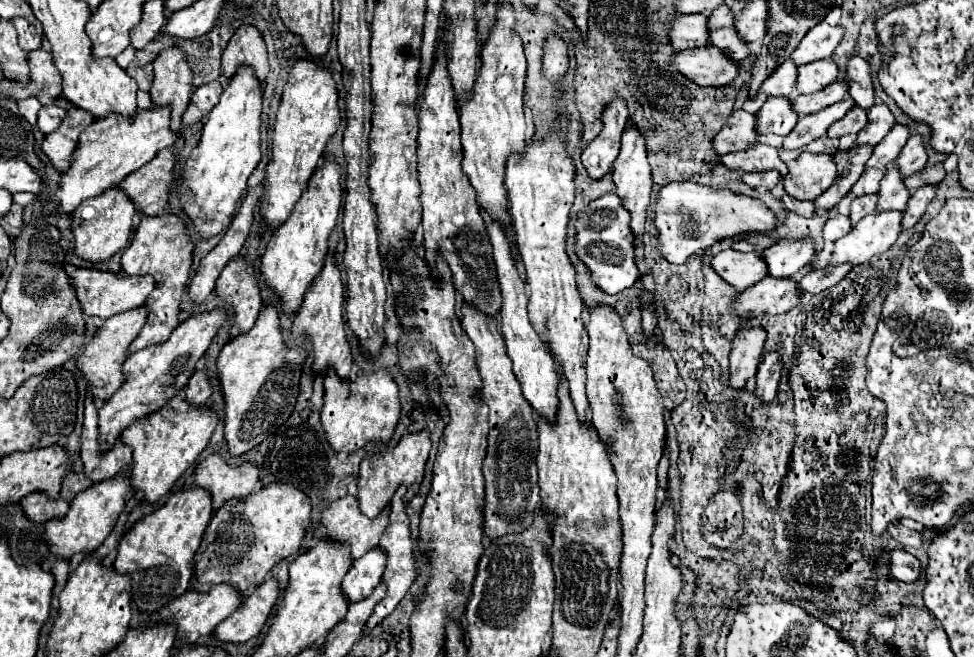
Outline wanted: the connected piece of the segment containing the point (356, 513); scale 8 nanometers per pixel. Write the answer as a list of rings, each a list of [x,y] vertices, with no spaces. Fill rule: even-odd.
[[[345,495],[337,499],[321,515],[325,535],[333,535],[337,541],[349,543],[353,559],[377,547],[381,531],[385,531],[387,523],[389,523],[389,507],[385,507],[375,519],[363,517],[357,495]]]

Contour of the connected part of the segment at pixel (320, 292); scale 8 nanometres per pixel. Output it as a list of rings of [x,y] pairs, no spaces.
[[[327,253],[325,265],[323,265],[321,273],[317,275],[317,279],[313,279],[309,291],[305,293],[305,301],[299,307],[299,313],[295,315],[295,321],[293,321],[293,333],[295,335],[309,335],[309,339],[313,341],[313,353],[315,353],[313,371],[317,375],[325,373],[331,367],[343,379],[347,379],[351,375],[353,357],[351,357],[351,345],[349,345],[349,337],[347,337],[345,329],[347,329],[345,287],[341,281],[341,269],[339,269],[335,253]]]

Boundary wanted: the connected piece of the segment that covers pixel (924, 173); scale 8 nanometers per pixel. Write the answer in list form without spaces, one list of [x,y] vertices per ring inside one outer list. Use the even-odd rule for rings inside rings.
[[[935,163],[933,167],[925,167],[925,169],[917,171],[917,173],[913,173],[911,177],[905,177],[905,185],[913,191],[913,189],[925,185],[925,183],[937,185],[937,183],[941,183],[945,179],[945,175],[947,175],[947,171],[943,169],[943,163]]]

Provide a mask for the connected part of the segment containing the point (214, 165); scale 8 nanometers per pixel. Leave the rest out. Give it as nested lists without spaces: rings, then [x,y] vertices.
[[[241,65],[223,89],[219,103],[207,115],[201,141],[187,157],[177,185],[183,207],[201,237],[225,231],[247,195],[247,179],[261,161],[261,115],[263,83],[255,77],[253,69]]]

